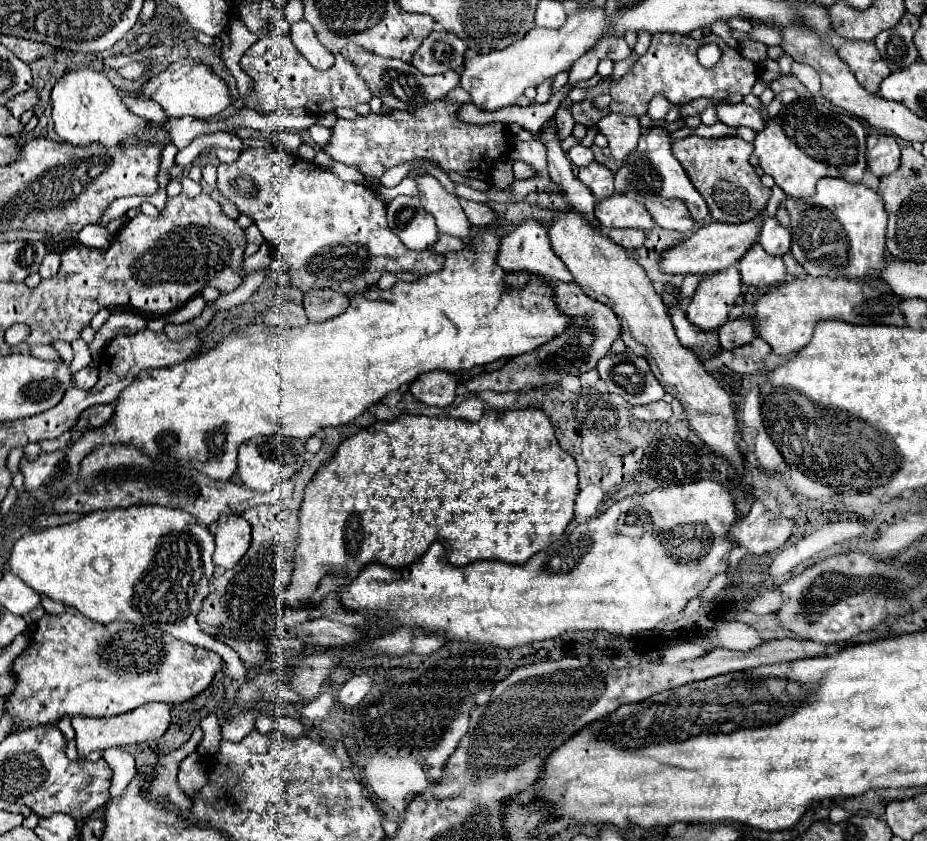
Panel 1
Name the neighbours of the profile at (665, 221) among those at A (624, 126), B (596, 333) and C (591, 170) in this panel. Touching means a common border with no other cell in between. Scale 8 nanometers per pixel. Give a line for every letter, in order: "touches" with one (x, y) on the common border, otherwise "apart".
A: apart
B: apart
C: apart

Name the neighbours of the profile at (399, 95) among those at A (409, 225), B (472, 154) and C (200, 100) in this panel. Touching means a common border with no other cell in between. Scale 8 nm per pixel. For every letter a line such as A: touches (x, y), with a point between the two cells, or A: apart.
A: apart
B: touches (418, 106)
C: apart

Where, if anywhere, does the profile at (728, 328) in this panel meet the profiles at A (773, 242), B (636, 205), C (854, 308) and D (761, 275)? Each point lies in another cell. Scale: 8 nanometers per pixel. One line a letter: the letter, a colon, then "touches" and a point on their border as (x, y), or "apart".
A: apart
B: apart
C: touches (754, 326)
D: apart

